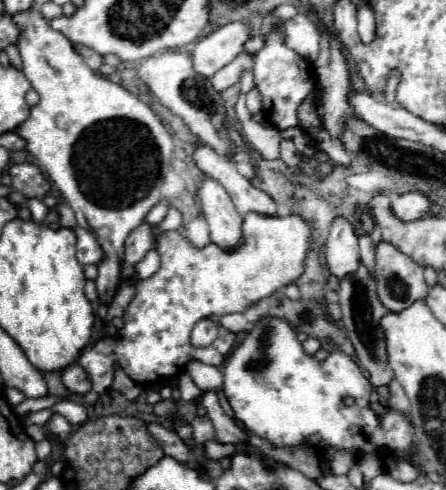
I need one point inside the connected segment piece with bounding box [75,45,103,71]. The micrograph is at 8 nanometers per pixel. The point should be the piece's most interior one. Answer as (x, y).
(94, 60)

